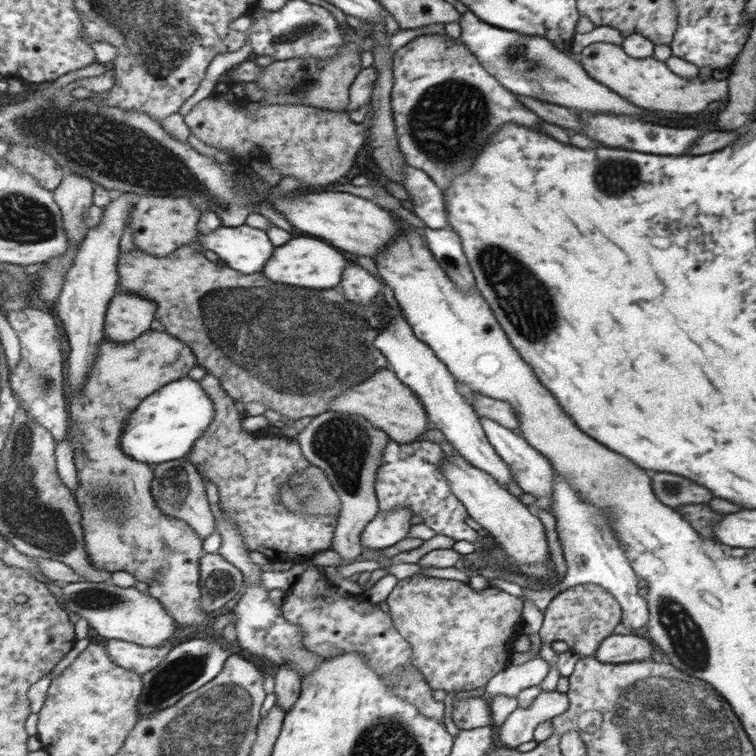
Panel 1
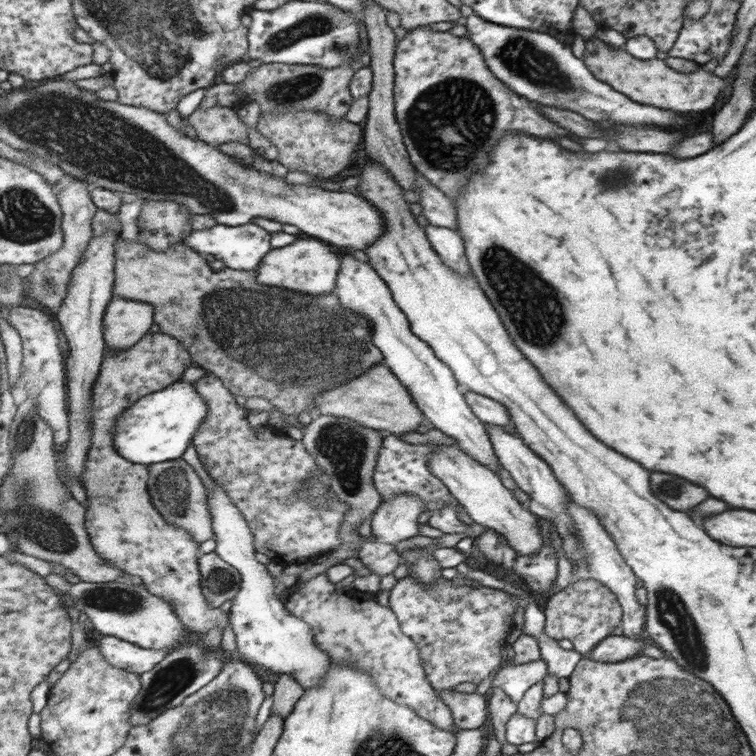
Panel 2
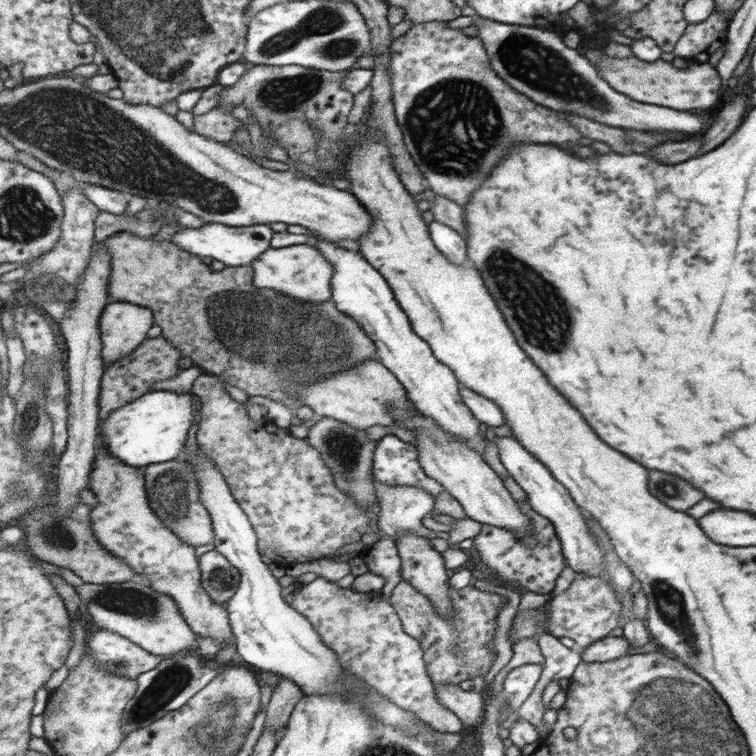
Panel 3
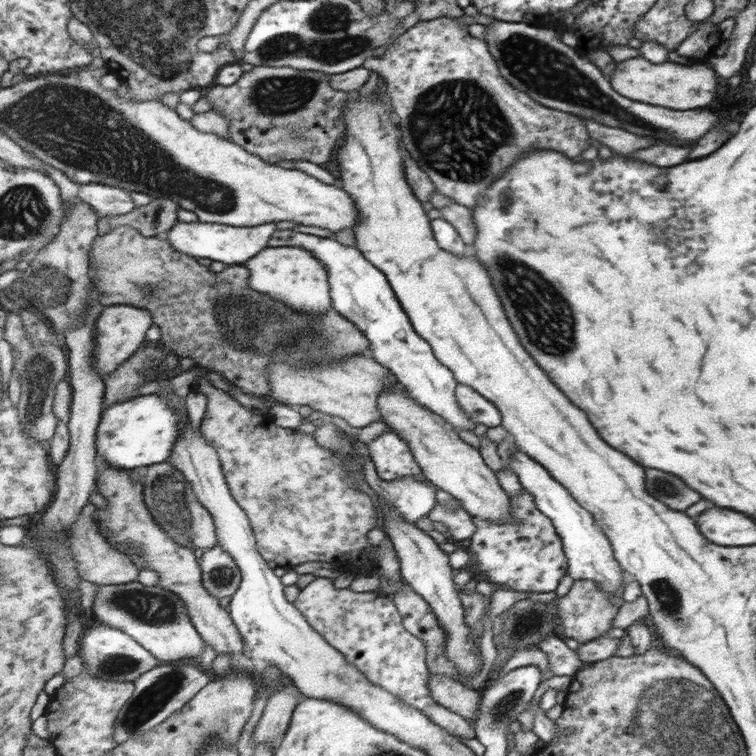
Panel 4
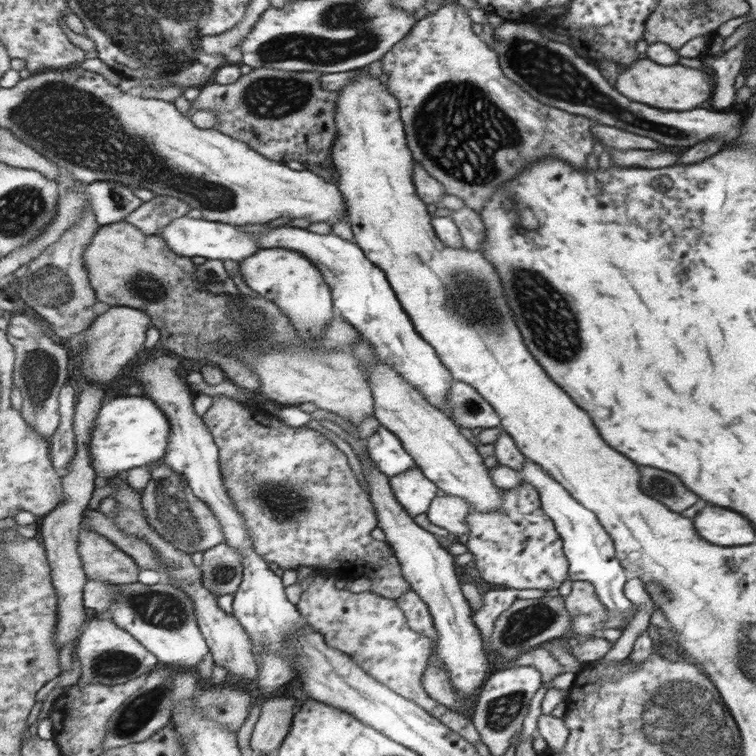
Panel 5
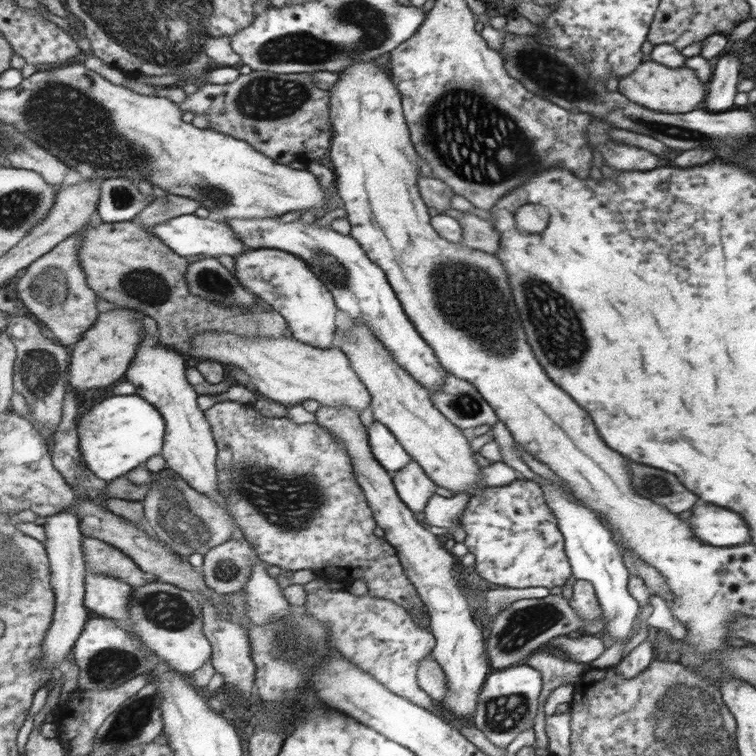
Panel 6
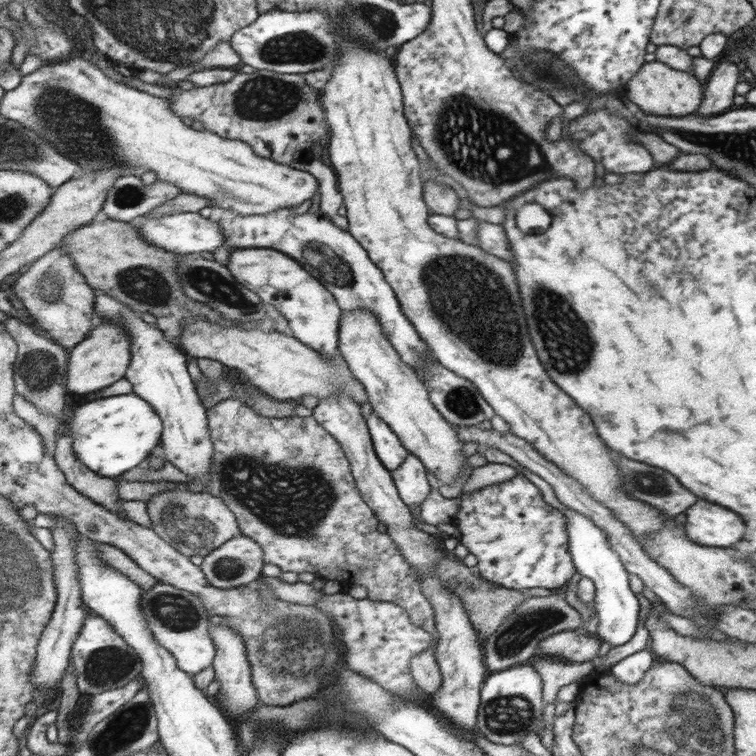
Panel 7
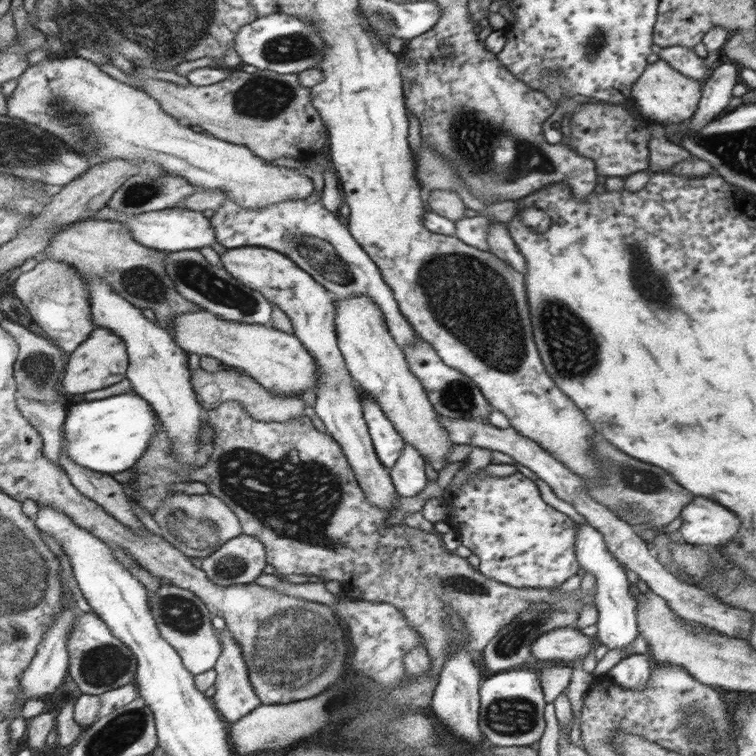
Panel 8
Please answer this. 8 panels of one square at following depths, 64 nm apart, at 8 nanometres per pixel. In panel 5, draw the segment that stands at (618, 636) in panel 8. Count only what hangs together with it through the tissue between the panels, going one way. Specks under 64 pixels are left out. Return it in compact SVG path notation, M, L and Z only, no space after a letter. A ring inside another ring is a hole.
M524 460L524 468L520 472L523 476L522 481L538 491L544 512L547 512L548 517L555 522L556 530L559 531L560 538L563 538L563 550L570 563L570 579L590 582L596 588L596 594L602 604L613 615L626 614L633 605L623 591L630 575L620 564L611 536L598 522L594 512L579 504L562 485L546 474L535 462Z

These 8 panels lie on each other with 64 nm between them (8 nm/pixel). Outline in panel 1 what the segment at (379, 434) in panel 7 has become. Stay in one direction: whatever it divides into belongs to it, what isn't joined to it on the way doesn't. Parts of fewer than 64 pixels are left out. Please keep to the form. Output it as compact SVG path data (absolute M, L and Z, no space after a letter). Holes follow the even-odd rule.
M388 440L386 449L382 451L382 462L376 471L375 493L379 511L384 513L398 507L408 507L436 534L444 534L456 541L476 542L481 532L466 524L464 519L469 516L467 508L456 498L451 486L448 486L447 478L440 472L440 462L444 462L444 456L445 453L436 442L415 441L404 444Z

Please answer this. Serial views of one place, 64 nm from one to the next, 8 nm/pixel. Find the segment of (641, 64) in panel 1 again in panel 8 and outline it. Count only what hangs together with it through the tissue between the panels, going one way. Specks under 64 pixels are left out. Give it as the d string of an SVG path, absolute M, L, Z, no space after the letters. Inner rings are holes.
M660 59L649 64L642 76L635 82L630 103L637 106L637 110L644 117L653 118L658 124L686 123L699 108L702 95L702 82L683 75L675 67Z

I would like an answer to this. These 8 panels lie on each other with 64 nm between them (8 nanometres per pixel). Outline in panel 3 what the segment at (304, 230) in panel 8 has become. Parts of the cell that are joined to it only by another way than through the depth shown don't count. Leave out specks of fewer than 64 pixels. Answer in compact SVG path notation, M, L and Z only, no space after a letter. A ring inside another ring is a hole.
M288 231L275 232L270 246L284 248L298 244L318 247L335 266L331 299L343 313L349 314L364 326L364 331L377 346L376 360L392 370L396 378L403 383L413 406L422 414L433 418L442 430L466 439L468 447L482 455L487 438L480 434L481 422L463 401L461 391L458 389L459 379L455 377L451 367L435 357L426 339L420 338L415 333L407 313L399 305L383 273L376 270L362 255L323 239L316 240L314 235L292 234Z

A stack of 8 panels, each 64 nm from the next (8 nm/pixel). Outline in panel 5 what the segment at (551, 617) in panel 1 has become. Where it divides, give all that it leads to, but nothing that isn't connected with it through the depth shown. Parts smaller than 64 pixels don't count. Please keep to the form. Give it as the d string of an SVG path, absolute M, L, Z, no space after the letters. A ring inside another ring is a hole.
M573 581L570 594L564 598L572 636L584 638L600 635L604 622L613 616L602 604L595 589L588 581Z

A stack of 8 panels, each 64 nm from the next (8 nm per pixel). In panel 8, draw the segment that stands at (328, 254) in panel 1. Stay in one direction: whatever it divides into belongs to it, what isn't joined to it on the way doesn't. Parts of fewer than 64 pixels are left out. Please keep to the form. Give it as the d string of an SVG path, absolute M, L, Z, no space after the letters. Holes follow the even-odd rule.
M252 246L232 248L227 249L222 255L222 261L237 281L259 292L290 318L294 334L315 355L319 366L314 414L322 420L334 441L343 448L344 455L347 456L366 498L376 507L384 509L388 515L394 515L399 505L396 497L398 491L392 482L390 471L383 466L376 455L374 440L371 439L370 428L363 414L362 396L356 390L356 383L339 349L339 335L336 328L337 306L334 295L327 287L316 282L316 279L312 278L303 267L280 251Z

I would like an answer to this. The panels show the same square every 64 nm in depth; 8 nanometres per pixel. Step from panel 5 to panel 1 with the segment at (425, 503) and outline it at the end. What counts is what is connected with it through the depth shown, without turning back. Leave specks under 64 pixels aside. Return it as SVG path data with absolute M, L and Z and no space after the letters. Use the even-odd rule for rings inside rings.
M398 507L392 511L378 512L361 532L361 546L364 548L388 548L404 540L414 517L412 509Z

